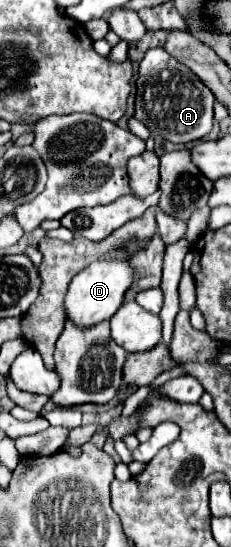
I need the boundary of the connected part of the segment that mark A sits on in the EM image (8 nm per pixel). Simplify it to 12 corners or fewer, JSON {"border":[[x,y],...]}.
{"border":[[163,48],[145,52],[135,118],[173,144],[213,128],[213,92]]}

